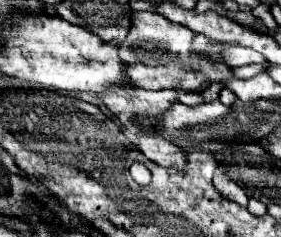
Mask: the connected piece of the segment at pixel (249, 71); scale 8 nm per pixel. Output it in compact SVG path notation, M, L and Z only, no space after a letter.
M246 65L246 67L236 67L232 73L240 79L248 79L248 77L254 77L254 75L262 73L262 67L264 65Z

